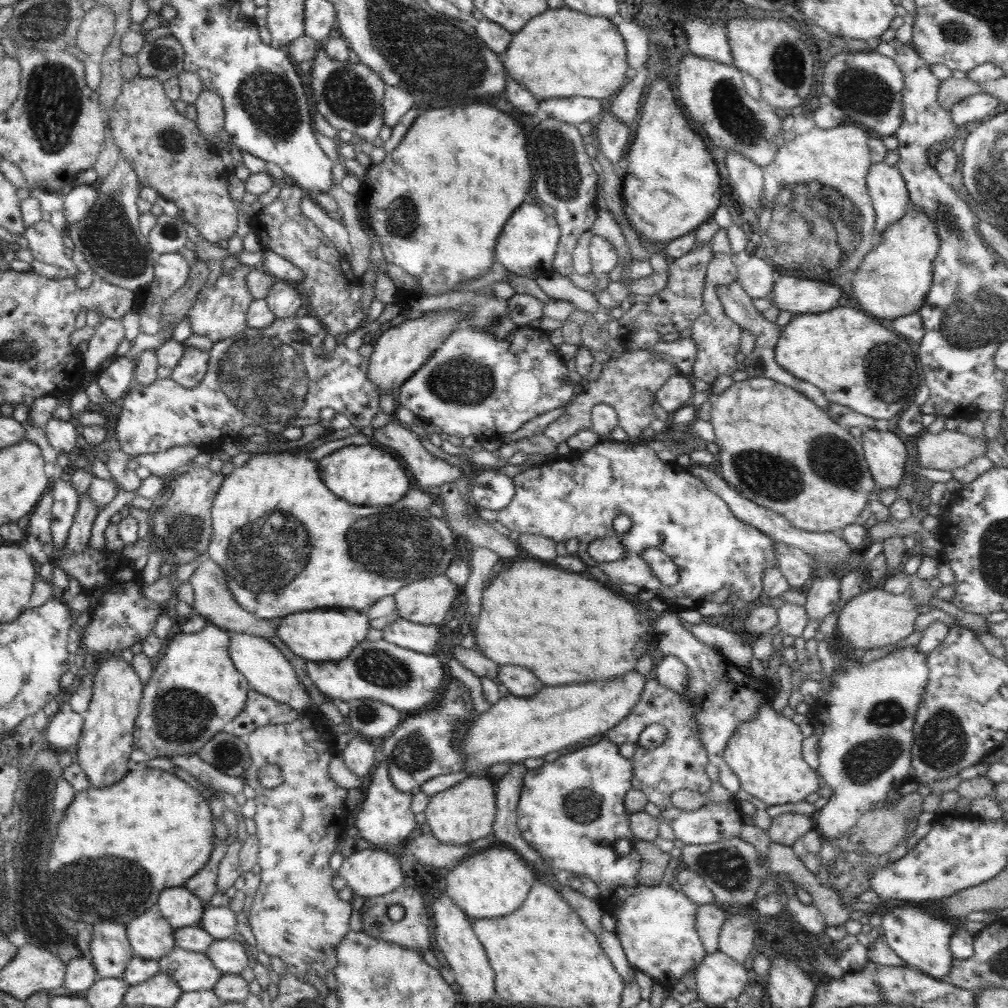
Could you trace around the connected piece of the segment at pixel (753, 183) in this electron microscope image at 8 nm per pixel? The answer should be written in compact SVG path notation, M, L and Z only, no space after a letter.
M728 150L726 152L726 170L732 183L737 200L745 207L750 206L751 212L757 216L761 205L762 191L764 191L764 172L746 156Z

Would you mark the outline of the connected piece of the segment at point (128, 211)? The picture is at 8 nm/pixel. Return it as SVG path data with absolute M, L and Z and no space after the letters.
M124 155L116 161L116 168L95 184L97 198L94 206L80 222L68 224L65 232L72 238L74 249L79 250L96 276L106 282L139 291L154 280L153 264L159 257L150 250L149 240L140 232L137 201L141 191L138 175Z

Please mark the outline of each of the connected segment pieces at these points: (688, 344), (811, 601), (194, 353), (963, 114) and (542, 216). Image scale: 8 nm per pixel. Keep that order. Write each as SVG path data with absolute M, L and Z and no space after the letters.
M692 337L674 339L668 338L663 342L656 342L654 348L658 354L665 353L663 360L676 365L679 368L680 374L689 376L693 374L694 362L696 354L698 354L698 345L692 341Z
M832 574L825 578L816 578L805 596L807 599L805 610L808 614L808 620L816 619L820 624L823 618L838 606L840 576Z
M188 347L169 376L183 388L196 388L207 373L209 352Z
M980 92L966 96L964 100L953 104L949 112L954 124L960 130L960 126L968 127L992 118L996 114L994 110L998 104L1000 104L1000 99Z
M522 204L510 220L504 224L504 232L500 232L496 243L495 262L518 276L537 279L539 276L552 276L552 262L558 250L560 227L556 219L548 216L538 204Z

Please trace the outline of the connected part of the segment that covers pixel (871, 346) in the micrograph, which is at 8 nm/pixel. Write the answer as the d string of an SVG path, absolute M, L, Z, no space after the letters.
M832 308L821 313L796 313L783 328L774 347L775 360L780 368L816 386L833 403L873 420L890 421L910 405L910 396L916 394L921 369L905 338L880 326L870 316L854 308Z

